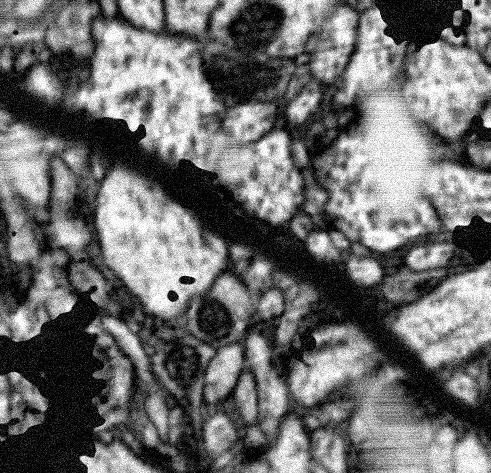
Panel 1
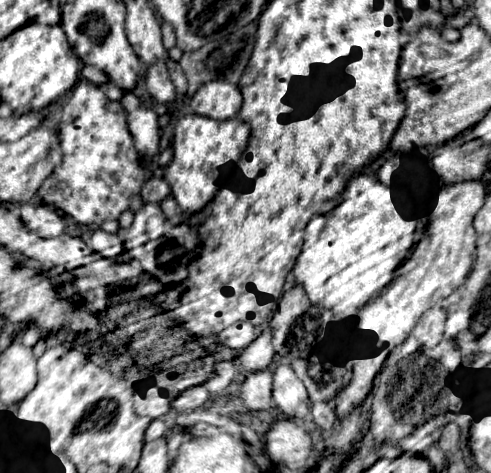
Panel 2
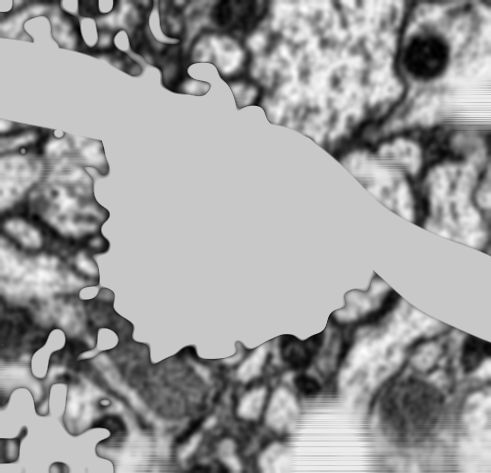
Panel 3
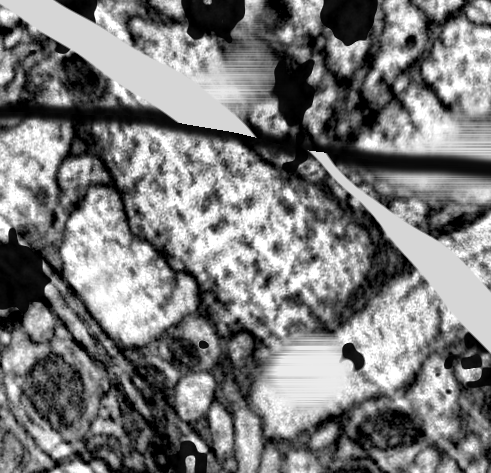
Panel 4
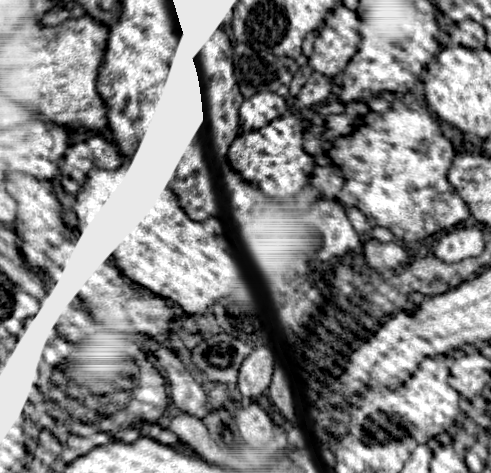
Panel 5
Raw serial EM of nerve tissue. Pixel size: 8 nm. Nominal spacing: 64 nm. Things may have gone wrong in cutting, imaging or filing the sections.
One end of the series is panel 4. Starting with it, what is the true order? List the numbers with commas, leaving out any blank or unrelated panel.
4, 1, 5, 2, 3

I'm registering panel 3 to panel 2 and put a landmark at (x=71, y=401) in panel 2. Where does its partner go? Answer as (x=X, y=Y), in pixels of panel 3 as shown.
(x=80, y=412)

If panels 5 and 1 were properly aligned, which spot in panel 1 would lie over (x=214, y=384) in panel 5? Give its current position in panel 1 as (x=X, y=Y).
(x=180, y=393)

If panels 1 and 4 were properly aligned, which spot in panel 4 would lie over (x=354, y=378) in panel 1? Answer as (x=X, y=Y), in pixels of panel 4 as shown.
(x=330, y=410)

